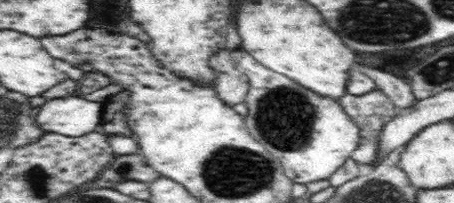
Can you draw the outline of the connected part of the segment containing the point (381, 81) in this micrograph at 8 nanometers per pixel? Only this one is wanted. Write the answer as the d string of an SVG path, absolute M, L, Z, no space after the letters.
M357 65L357 69L361 73L365 73L367 77L371 77L375 82L375 87L379 87L381 91L385 92L391 102L398 108L413 108L416 103L416 98L413 96L411 86L405 83L405 79L399 79L391 73L367 67L367 65Z

